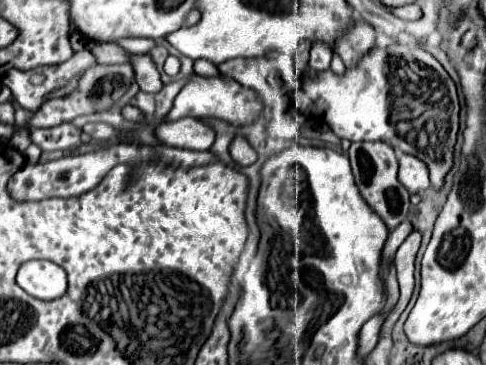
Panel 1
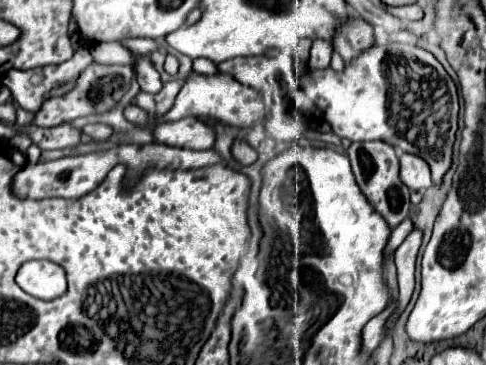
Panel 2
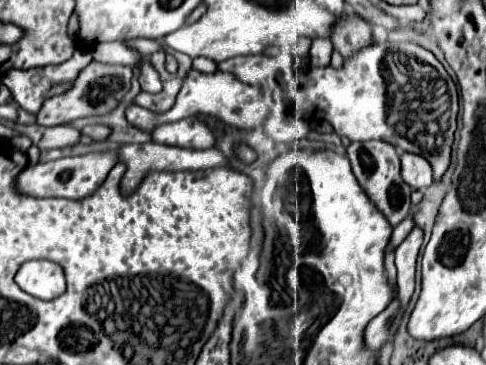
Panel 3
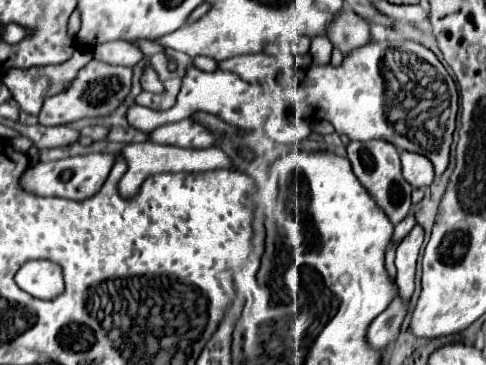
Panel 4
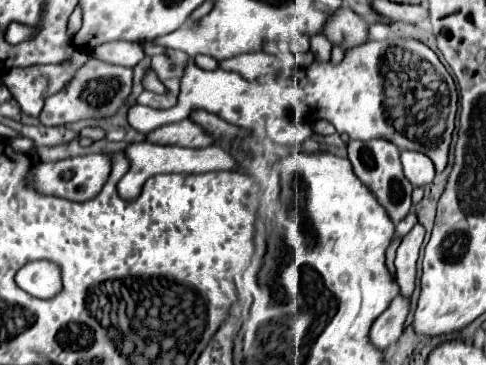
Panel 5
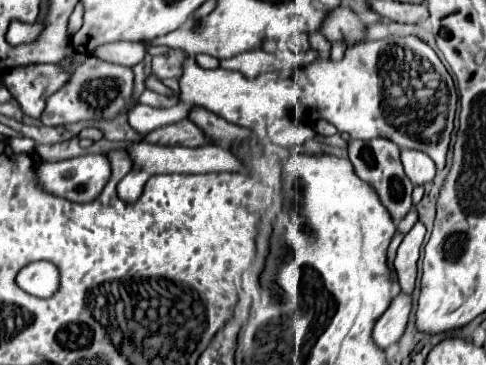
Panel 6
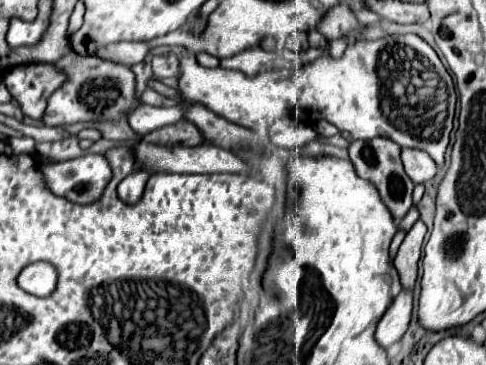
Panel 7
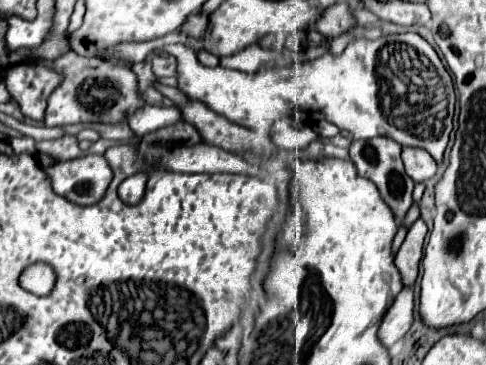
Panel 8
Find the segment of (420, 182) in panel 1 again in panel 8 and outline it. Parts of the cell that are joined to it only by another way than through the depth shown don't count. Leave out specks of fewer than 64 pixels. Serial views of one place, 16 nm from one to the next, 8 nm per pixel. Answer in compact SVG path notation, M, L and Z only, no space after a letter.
M402 148L402 160L408 176L412 176L414 182L426 182L436 174L438 164L424 148Z

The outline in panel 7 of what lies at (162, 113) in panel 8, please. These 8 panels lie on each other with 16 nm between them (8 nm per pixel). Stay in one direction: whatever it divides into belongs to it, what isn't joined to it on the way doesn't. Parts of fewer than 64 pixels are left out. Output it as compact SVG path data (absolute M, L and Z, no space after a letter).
M138 106L130 118L128 124L138 136L146 136L162 126L176 124L178 120L184 118L184 108L182 106L172 106L172 108L148 108L148 106Z

